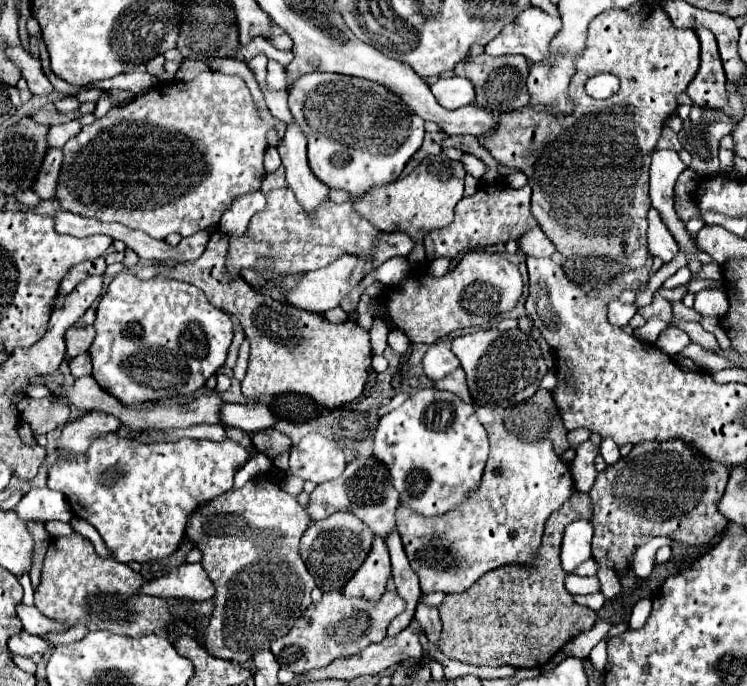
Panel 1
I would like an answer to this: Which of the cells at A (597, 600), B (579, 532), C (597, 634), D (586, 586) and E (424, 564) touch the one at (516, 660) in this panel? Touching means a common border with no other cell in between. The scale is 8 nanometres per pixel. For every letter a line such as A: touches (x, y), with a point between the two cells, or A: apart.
A: touches (582, 604)
B: touches (561, 542)
C: touches (580, 633)
D: touches (566, 587)
E: touches (517, 563)

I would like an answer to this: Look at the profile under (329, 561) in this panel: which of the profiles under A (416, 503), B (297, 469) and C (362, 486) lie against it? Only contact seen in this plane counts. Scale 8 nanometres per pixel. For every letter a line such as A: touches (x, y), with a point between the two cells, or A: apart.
A: apart
B: apart
C: touches (352, 514)

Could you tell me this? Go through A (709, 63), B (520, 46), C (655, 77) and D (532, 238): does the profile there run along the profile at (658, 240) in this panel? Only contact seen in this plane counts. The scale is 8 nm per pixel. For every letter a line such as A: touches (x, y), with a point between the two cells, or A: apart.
A: apart
B: apart
C: touches (647, 230)
D: apart

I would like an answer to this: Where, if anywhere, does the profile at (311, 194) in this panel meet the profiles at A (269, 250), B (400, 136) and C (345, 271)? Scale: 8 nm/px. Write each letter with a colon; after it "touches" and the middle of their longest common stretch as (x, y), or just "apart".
A: touches (302, 205)
B: touches (306, 155)
C: apart

